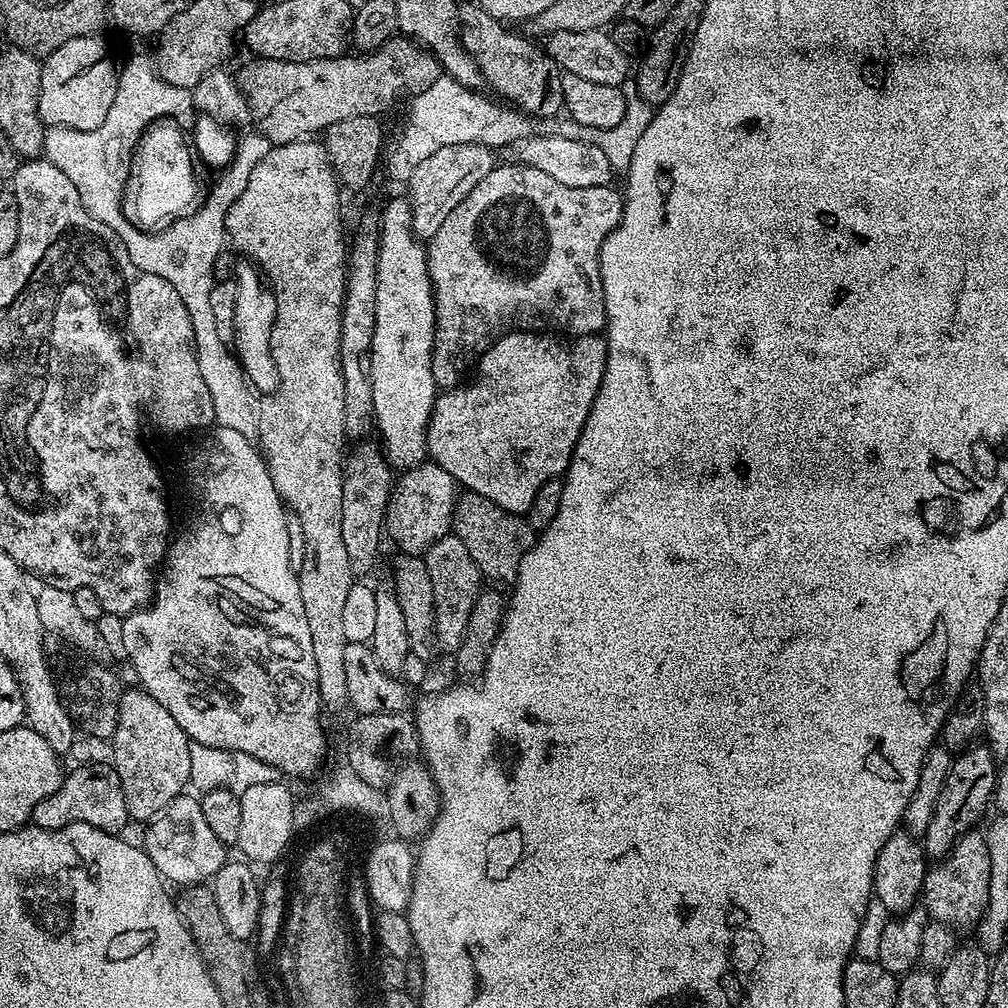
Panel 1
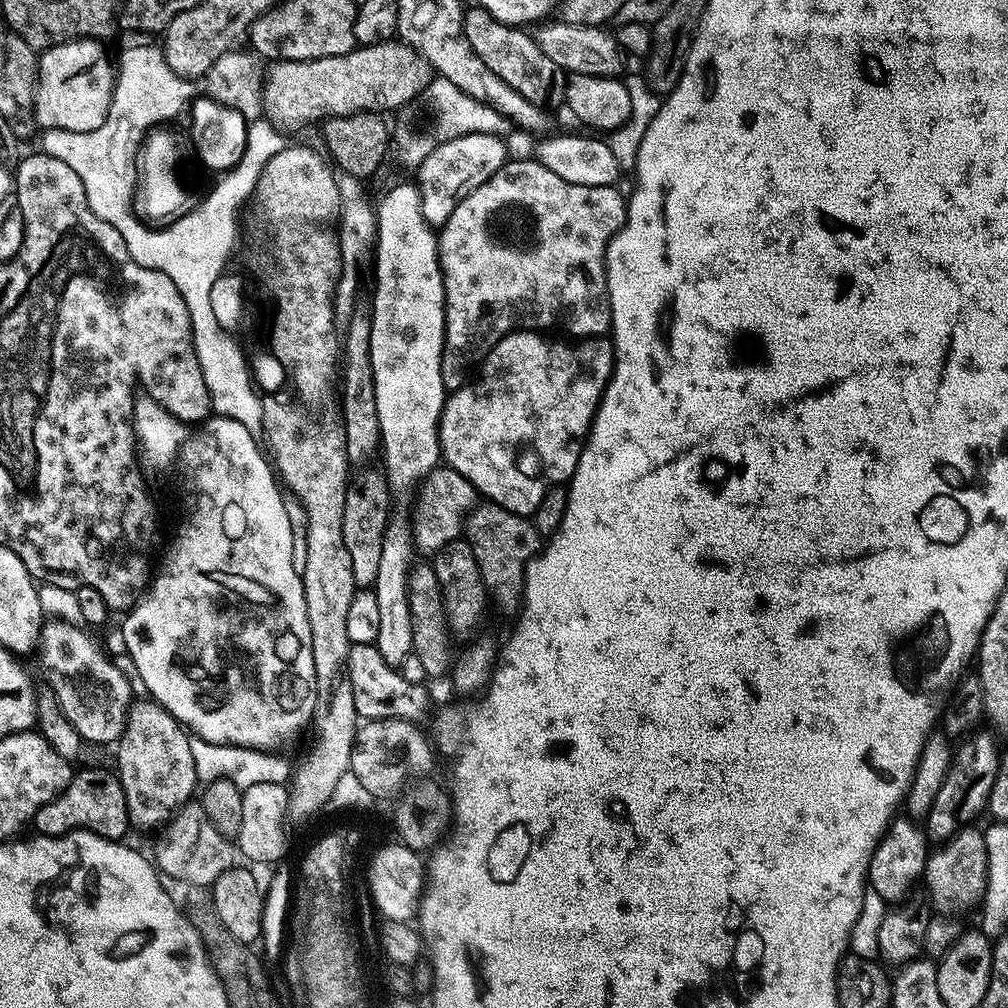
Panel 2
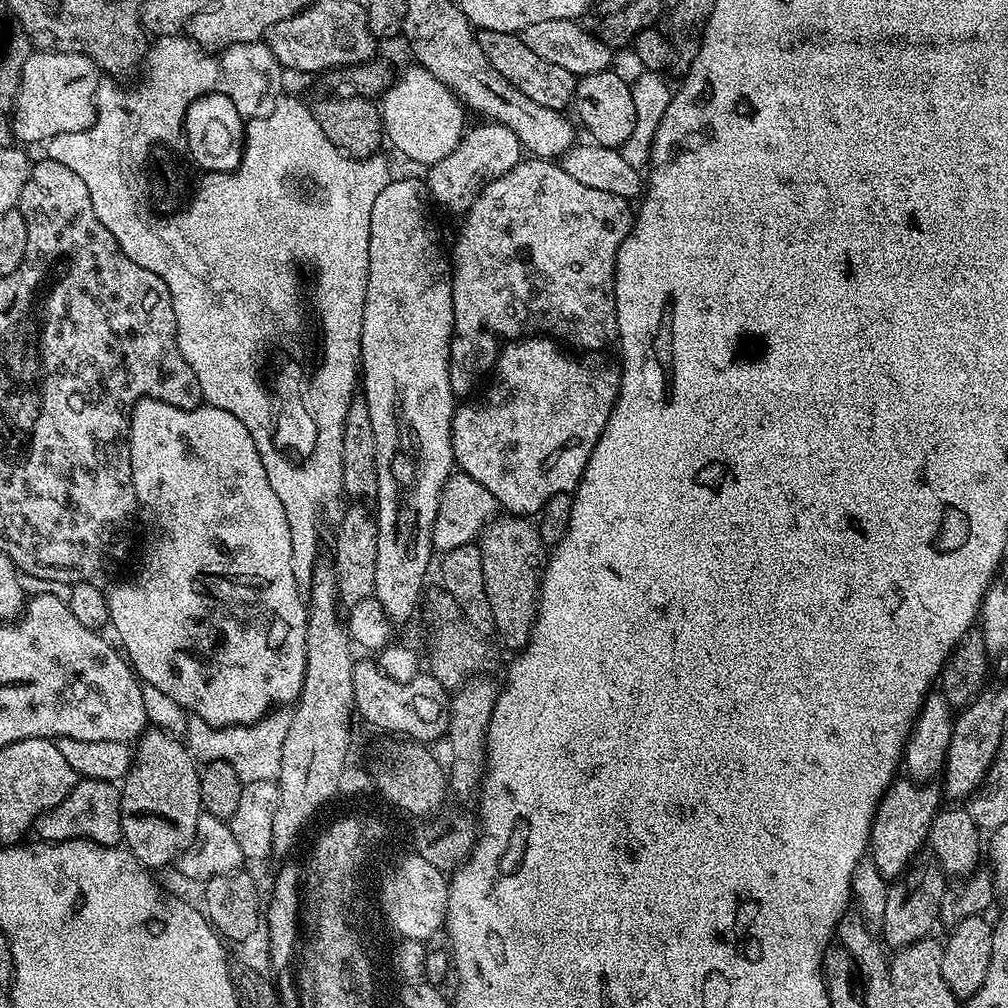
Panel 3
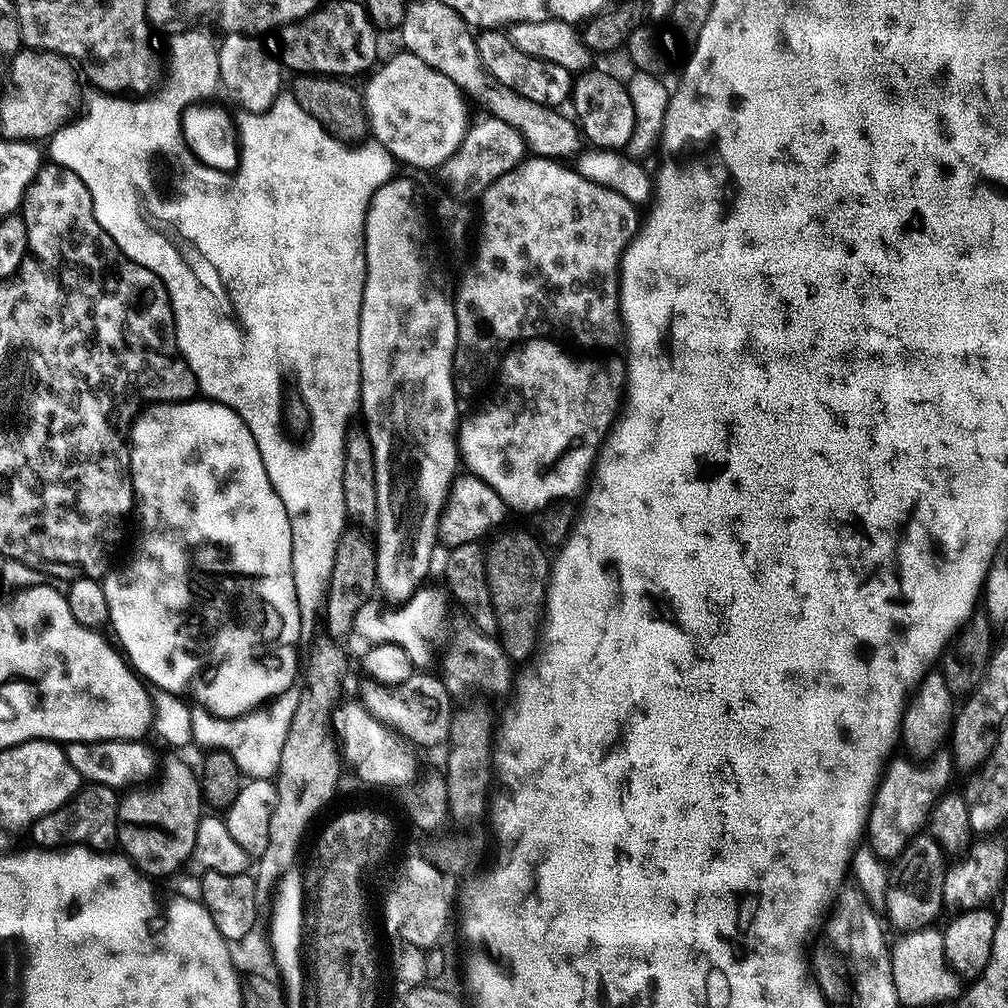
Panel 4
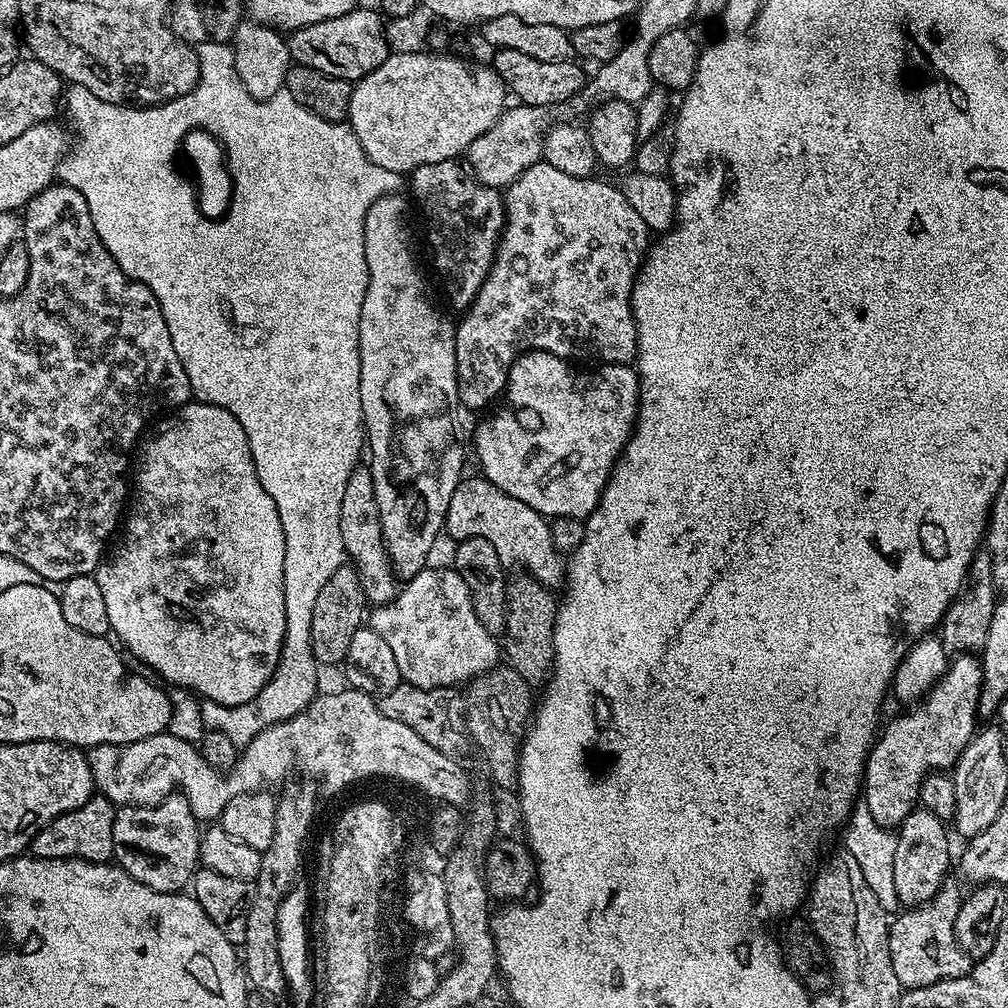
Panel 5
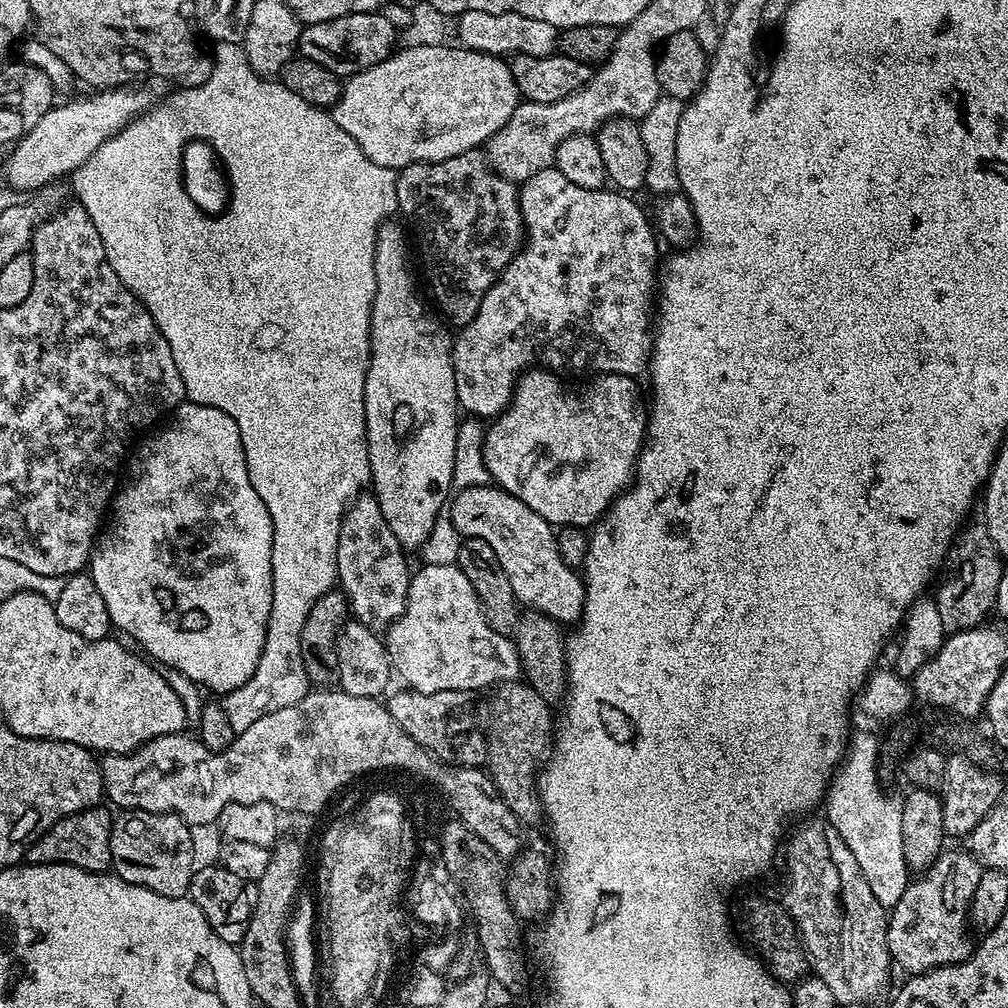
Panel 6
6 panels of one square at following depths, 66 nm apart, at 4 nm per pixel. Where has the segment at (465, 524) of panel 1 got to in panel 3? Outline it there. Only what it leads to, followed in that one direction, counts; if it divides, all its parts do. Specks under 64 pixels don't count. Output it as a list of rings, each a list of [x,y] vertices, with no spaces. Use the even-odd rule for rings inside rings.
[[[500,514],[478,537],[478,547],[482,554],[482,582],[486,582],[486,598],[490,602],[490,614],[494,614],[494,632],[504,639],[508,648],[522,650],[532,636],[536,624],[536,610],[540,598],[540,577],[546,563],[546,546],[539,537],[537,525],[531,519],[515,514]]]

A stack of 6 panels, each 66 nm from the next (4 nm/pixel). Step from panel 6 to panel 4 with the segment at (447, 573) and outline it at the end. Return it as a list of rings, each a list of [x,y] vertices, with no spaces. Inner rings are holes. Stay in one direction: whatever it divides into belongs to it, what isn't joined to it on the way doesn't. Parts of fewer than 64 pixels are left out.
[[[443,587],[419,589],[418,595],[407,597],[397,608],[380,608],[379,599],[367,600],[354,614],[353,633],[368,640],[369,645],[393,644],[406,652],[412,659],[412,667],[416,670],[428,670],[432,664],[432,647],[444,636],[444,627],[448,624],[448,604],[450,596]]]

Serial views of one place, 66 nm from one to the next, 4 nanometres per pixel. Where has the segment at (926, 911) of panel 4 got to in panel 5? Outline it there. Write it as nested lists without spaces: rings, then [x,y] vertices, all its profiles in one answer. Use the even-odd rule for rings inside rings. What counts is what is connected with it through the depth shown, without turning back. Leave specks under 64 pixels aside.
[[[923,806],[912,809],[895,833],[894,885],[899,903],[904,908],[917,908],[934,896],[948,872],[948,832],[945,821],[939,820]]]

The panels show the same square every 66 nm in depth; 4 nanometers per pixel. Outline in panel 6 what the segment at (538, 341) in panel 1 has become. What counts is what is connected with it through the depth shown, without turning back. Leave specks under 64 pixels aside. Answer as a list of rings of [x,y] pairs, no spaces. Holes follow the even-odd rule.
[[[540,366],[521,375],[507,408],[487,425],[484,461],[489,477],[499,487],[526,502],[530,510],[534,510],[549,524],[576,525],[587,529],[603,517],[616,497],[634,479],[636,459],[644,447],[646,408],[639,404],[637,381],[631,376],[605,372],[593,375],[589,384],[576,384],[573,388],[563,384],[556,376],[559,375],[555,371]]]

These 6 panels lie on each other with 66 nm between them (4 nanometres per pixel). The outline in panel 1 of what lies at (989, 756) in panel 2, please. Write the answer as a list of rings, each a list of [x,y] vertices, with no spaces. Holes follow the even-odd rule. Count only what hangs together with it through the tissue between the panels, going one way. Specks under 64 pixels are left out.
[[[969,746],[965,752],[959,753],[951,761],[942,792],[938,795],[937,806],[930,818],[929,830],[922,839],[925,857],[929,861],[939,862],[948,855],[959,837],[973,827],[972,824],[984,812],[984,807],[990,804],[996,790],[996,775],[998,773],[997,757],[986,746]]]

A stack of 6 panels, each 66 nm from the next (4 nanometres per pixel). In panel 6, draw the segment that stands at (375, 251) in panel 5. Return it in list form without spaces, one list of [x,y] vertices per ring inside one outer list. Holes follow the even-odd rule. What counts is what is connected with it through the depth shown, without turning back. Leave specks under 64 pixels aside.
[[[392,223],[381,224],[380,233],[376,235],[376,289],[368,335],[372,354],[368,357],[368,373],[364,383],[364,425],[372,471],[370,488],[382,510],[382,518],[386,518],[390,530],[394,530],[394,538],[398,538],[403,548],[420,550],[431,537],[436,519],[445,511],[454,488],[458,405],[452,365],[453,337],[450,332],[448,336],[445,321],[433,311],[429,301],[420,297],[416,289],[416,276],[412,273],[412,260],[408,257],[408,240],[403,230]]]

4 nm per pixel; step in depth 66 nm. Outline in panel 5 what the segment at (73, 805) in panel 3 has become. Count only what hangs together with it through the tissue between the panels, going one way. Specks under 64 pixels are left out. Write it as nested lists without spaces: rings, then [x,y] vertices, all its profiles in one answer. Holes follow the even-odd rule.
[[[93,794],[82,806],[51,820],[30,845],[31,855],[43,860],[88,860],[91,864],[106,864],[113,859],[114,818],[117,805],[106,797]]]

